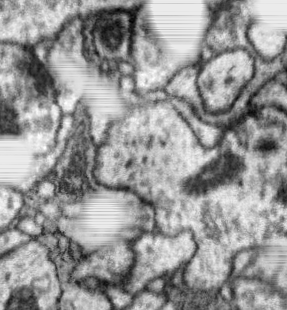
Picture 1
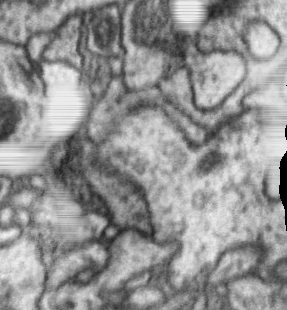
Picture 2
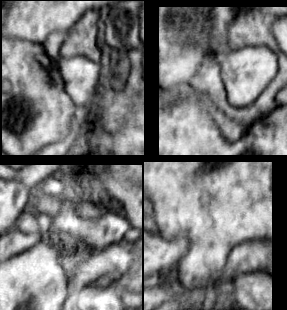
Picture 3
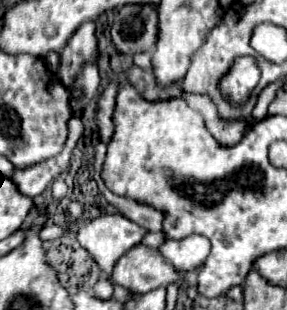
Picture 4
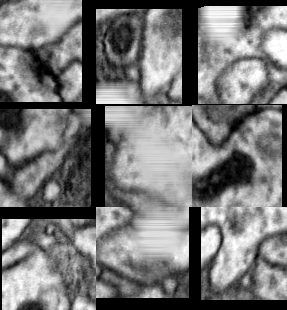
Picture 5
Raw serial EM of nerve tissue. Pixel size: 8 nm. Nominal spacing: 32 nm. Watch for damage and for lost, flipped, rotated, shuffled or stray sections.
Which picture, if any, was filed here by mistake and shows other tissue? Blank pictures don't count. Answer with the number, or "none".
none

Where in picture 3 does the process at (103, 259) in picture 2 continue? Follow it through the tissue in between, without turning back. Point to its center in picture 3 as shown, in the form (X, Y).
(117, 262)

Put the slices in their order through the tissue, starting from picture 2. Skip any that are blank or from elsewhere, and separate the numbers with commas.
2, 3, 1, 5, 4

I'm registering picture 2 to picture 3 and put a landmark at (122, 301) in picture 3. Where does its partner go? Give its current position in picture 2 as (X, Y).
(100, 298)

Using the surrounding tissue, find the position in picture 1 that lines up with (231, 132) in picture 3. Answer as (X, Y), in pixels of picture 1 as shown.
(205, 139)

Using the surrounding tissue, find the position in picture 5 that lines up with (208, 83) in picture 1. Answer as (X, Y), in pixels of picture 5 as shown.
(224, 86)

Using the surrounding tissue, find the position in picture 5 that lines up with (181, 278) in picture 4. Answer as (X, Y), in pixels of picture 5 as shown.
(180, 278)

